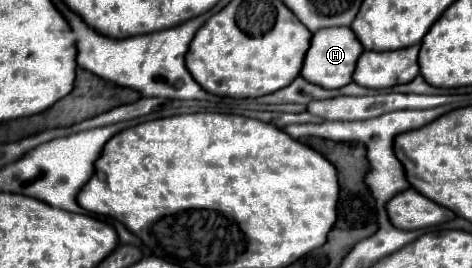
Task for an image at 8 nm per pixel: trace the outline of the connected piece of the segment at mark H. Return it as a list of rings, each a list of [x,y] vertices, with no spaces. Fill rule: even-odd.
[[[321,28],[321,32],[313,34],[311,48],[307,50],[301,76],[313,84],[317,82],[331,82],[331,84],[349,84],[353,82],[353,72],[357,66],[359,56],[363,54],[363,44],[357,40],[351,28]]]

